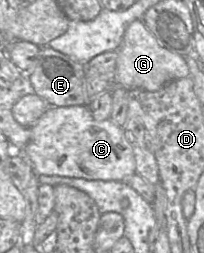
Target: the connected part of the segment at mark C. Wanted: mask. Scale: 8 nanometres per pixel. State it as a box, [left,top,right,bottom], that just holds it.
[23,105,136,181]

